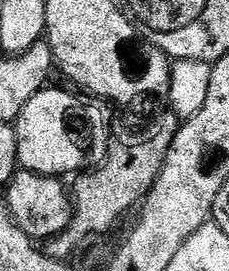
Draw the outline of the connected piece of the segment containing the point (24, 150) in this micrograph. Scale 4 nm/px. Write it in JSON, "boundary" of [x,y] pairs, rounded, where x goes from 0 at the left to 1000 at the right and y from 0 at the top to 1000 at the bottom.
{"boundary":[[[188,328],[140,358],[79,421],[79,613],[162,646],[319,649],[371,635],[463,583],[485,458],[472,424],[389,362],[354,365],[306,336]]]}

